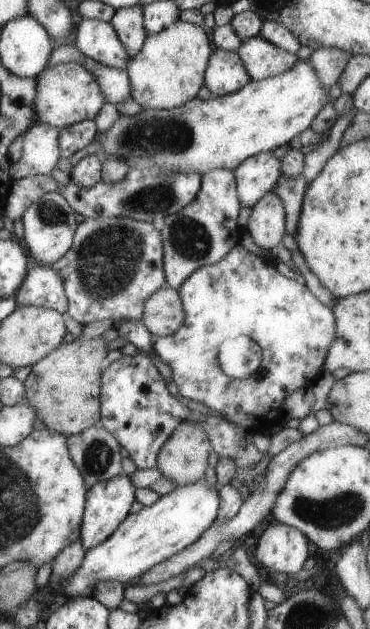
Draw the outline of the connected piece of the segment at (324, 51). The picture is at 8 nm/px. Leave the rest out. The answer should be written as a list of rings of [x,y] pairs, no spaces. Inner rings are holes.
[[[322,47],[313,51],[309,60],[321,85],[330,88],[339,81],[351,56],[352,53],[342,52],[341,49]]]

